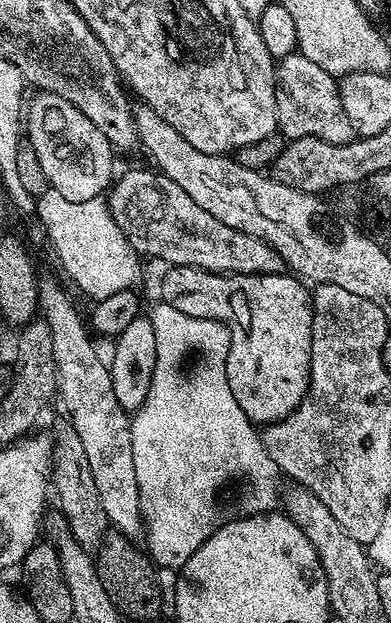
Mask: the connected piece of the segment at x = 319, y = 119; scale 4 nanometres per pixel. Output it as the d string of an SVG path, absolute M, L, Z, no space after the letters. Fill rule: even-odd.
M298 50L290 52L282 57L275 66L275 97L277 98L277 122L278 131L282 133L287 140L296 140L297 138L321 138L325 142L334 144L344 144L350 140L356 139L357 133L355 127L345 118L345 110L341 106L339 97L339 85L336 77L330 76L317 62L309 62L309 58L302 56Z

